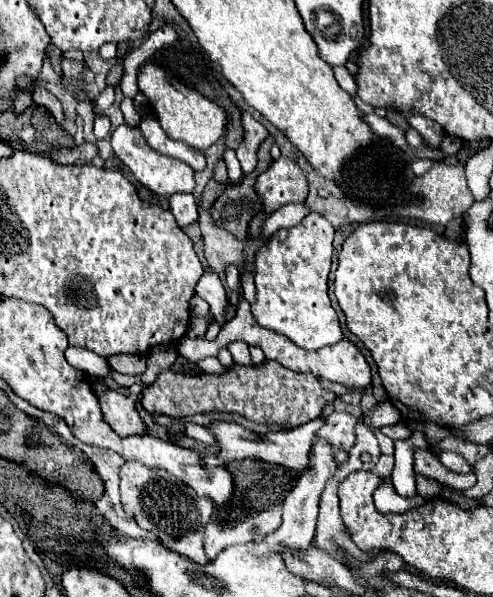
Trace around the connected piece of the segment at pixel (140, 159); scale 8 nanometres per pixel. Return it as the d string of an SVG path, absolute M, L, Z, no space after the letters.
M120 125L114 135L112 135L112 149L114 155L134 173L134 177L148 187L152 193L160 195L160 197L170 197L174 193L192 193L196 183L194 183L194 171L190 165L186 165L180 159L162 155L158 151L154 151L146 141L144 135L140 133L140 129L132 129L128 125Z

